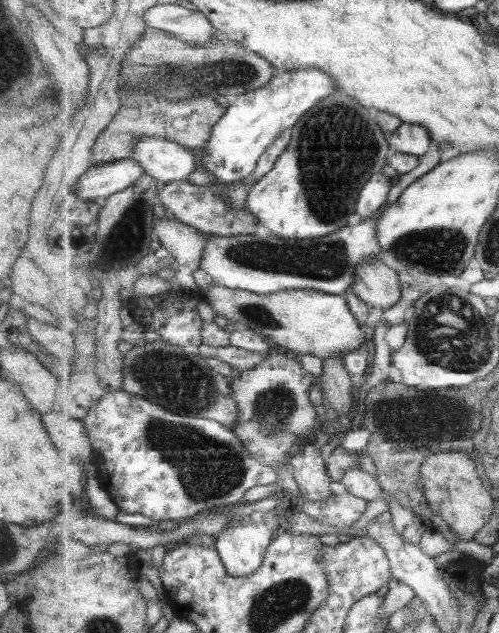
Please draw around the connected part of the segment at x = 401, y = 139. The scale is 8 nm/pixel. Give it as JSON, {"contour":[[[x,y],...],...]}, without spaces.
{"contour":[[[404,122],[389,139],[391,148],[396,152],[417,157],[426,156],[431,150],[432,142],[431,133],[425,125],[411,122]]]}

